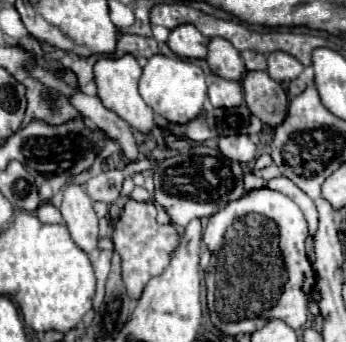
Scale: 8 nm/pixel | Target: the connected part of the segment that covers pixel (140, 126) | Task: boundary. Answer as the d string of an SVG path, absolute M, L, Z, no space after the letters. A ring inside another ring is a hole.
M125 54L121 58L99 58L93 66L93 72L95 72L97 96L101 98L101 102L109 110L119 114L131 128L147 134L153 128L153 110L145 104L145 100L137 92L137 84L141 78L141 66L139 66L137 58L131 54Z

